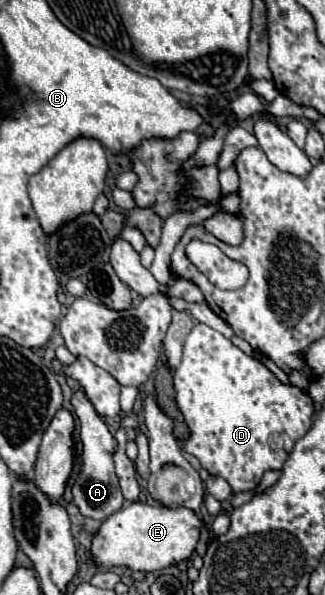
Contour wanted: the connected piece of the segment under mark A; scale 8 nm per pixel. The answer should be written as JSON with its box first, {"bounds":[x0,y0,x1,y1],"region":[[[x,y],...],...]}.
{"bounds":[72,392,124,522],"region":[[[82,392],[74,394],[72,404],[76,408],[74,414],[80,420],[80,440],[82,440],[82,472],[80,472],[80,476],[78,476],[78,480],[76,480],[74,488],[72,488],[74,502],[76,502],[78,510],[80,510],[80,514],[102,522],[104,518],[118,512],[124,506],[124,496],[120,492],[118,478],[114,474],[114,462],[112,462],[114,436],[110,434],[108,426],[96,414],[94,406],[90,404],[90,400]]]}

